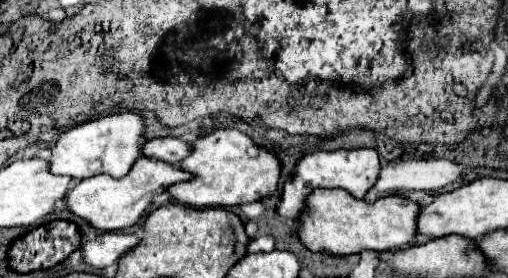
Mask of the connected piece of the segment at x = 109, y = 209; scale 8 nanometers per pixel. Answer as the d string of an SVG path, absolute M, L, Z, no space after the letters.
M142 155L136 161L136 167L132 167L132 171L124 179L112 179L108 175L96 175L96 177L84 179L70 189L70 193L66 195L66 201L68 201L68 209L74 215L92 223L92 227L100 231L118 231L118 229L128 229L136 225L152 205L156 195L168 191L170 185L188 181L192 177L194 177L192 173L180 167Z

